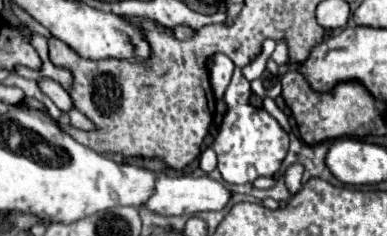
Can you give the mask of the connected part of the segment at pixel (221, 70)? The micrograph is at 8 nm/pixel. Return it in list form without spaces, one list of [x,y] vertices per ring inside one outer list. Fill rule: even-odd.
[[[214,56],[214,92],[220,98],[230,80],[232,80],[232,72],[234,72],[234,62],[228,56]]]

